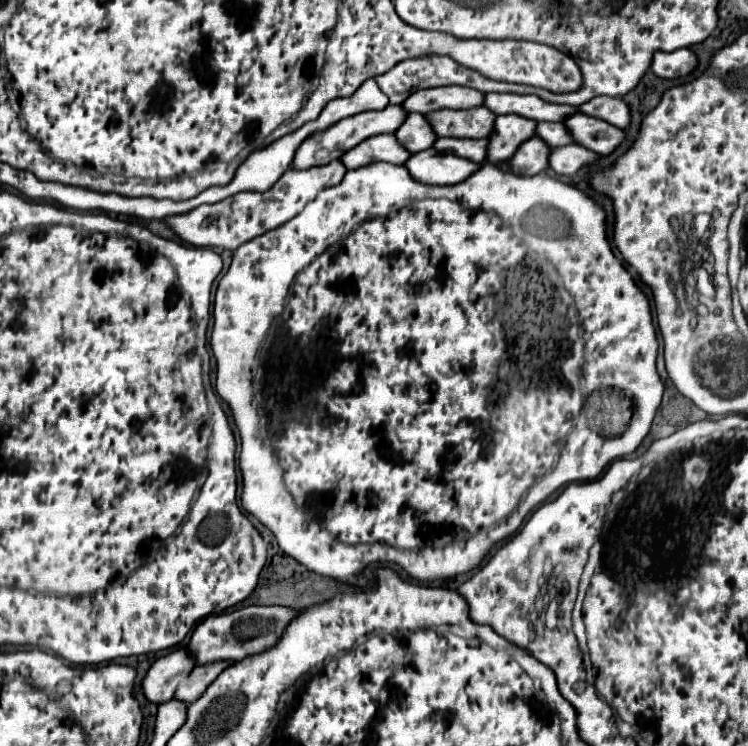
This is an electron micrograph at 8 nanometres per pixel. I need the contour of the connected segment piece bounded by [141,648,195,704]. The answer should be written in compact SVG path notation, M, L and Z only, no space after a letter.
M185 648L173 650L157 658L141 680L143 696L153 704L169 702L173 698L177 684L193 670L193 666L195 662L189 658Z

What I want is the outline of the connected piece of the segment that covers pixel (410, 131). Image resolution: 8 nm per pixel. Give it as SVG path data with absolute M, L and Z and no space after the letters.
M409 114L401 128L397 128L397 132L393 134L401 142L401 146L405 146L411 154L431 148L433 142L437 140L423 114Z

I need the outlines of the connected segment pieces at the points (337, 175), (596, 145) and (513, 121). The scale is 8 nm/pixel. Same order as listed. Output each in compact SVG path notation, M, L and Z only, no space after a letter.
M333 160L325 166L313 166L309 170L287 170L273 188L267 192L239 192L237 196L225 198L217 204L203 204L191 212L175 214L163 218L163 222L187 244L191 246L211 246L211 248L227 248L237 250L241 244L269 232L291 220L297 210L303 208L303 202L313 200L313 194L323 188L335 186L345 176L345 166L339 160Z
M581 112L567 116L563 124L565 128L569 128L569 134L573 136L575 144L581 144L597 154L613 152L625 138L621 128L615 128L603 120L585 116Z
M509 114L509 116L497 116L493 132L489 134L489 148L487 148L487 162L499 164L503 160L509 160L517 146L525 140L529 140L535 132L535 122Z

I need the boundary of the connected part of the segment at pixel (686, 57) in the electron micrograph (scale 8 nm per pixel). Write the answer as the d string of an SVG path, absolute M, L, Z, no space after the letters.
M687 48L673 52L657 50L653 54L651 72L655 72L661 78L679 78L679 76L687 76L695 66L697 66L697 58Z

